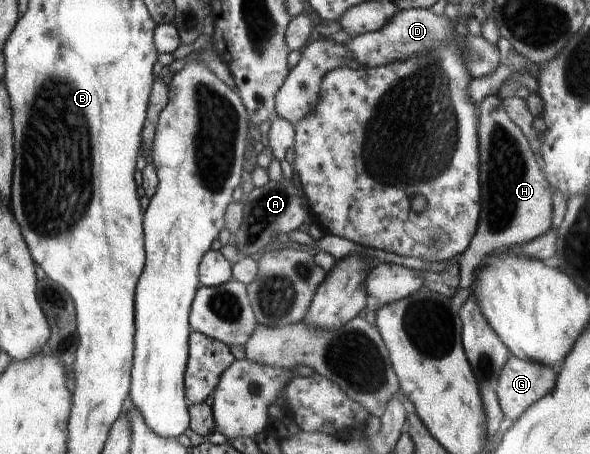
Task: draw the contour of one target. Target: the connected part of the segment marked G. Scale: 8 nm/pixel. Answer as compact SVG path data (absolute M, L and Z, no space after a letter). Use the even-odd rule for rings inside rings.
M508 357L498 377L498 402L507 417L519 420L524 411L551 391L557 381L553 368Z

